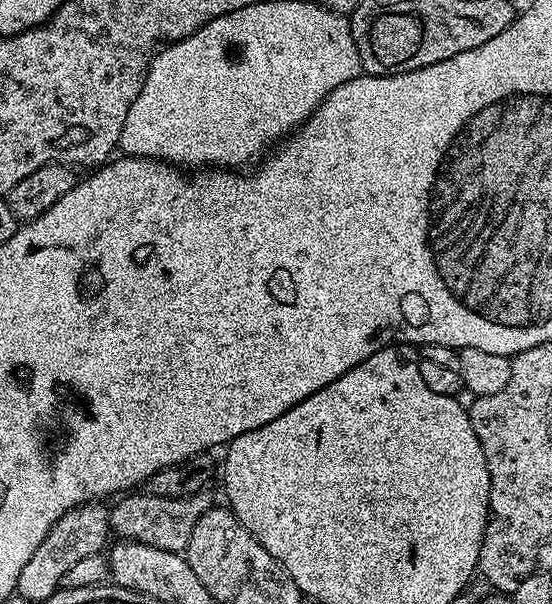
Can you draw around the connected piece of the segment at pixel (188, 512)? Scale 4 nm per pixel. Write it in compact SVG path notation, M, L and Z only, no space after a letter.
M196 490L190 497L157 497L146 493L127 493L114 508L110 508L111 530L120 540L132 539L145 545L153 545L166 551L186 552L189 537L193 537L193 525L213 506L213 500L203 492Z

